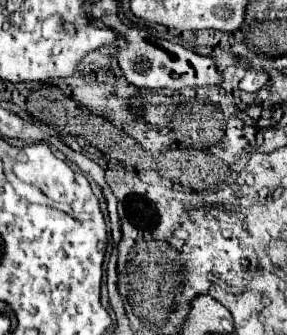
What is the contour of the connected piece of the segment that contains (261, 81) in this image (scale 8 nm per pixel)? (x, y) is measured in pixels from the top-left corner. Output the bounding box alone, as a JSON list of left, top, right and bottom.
[239,71,267,91]

